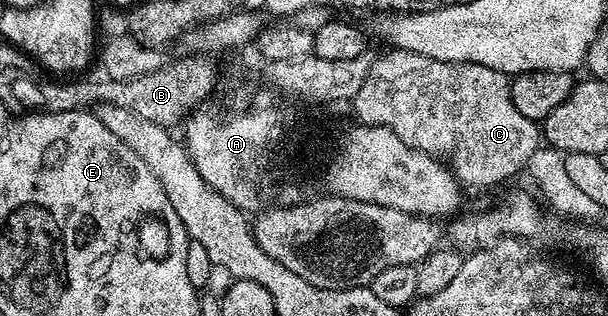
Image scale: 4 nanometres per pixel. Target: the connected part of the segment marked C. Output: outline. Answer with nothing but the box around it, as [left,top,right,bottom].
[352,49,540,187]

